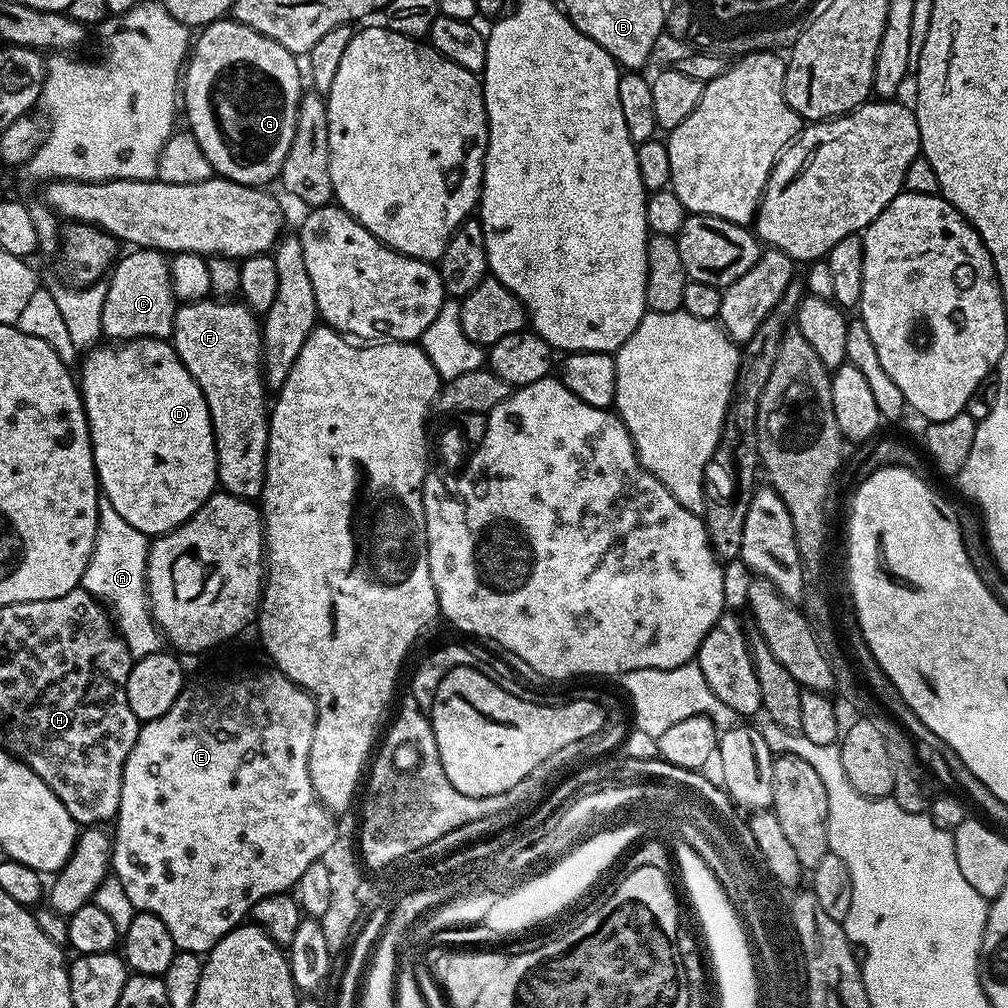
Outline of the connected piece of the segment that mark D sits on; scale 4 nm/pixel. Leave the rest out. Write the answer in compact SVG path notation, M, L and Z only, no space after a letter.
M142 338L141 340L126 340L117 343L112 348L96 346L87 353L88 357L79 365L78 387L80 395L84 398L84 413L88 419L88 433L92 439L92 457L96 467L96 479L100 482L100 491L103 496L110 498L110 506L130 522L130 526L142 530L150 538L164 535L165 532L173 532L178 525L185 522L196 513L202 505L208 501L213 492L217 491L218 481L216 479L216 439L212 433L212 419L210 410L206 406L206 398L194 382L192 375L186 370L181 362L180 355L172 347L168 340L155 340L154 338Z

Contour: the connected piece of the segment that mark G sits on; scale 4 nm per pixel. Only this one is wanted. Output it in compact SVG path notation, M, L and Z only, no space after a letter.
M231 18L215 20L197 36L200 37L197 40L195 37L191 45L190 59L182 76L182 112L188 115L187 127L198 146L202 146L202 154L206 154L217 177L239 184L268 186L279 177L290 142L294 142L302 95L301 65L300 68L296 65L297 57L290 50Z

